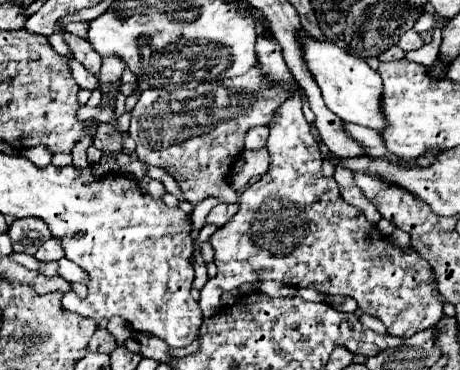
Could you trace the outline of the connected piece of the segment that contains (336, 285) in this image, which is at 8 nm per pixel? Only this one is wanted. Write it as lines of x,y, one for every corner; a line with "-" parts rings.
259,37
257,41
259,69
271,81
283,81
289,85
293,97
289,97
275,113
269,129
267,149
271,155
271,167
261,177
261,181
249,185
239,197
239,213
211,235
211,245
215,249
217,275
205,283
199,297
199,307
203,319
209,319
219,309
219,299
225,291
233,291
243,283
259,283
263,279
283,281
295,287
315,287
325,295
349,295
359,303
359,309
367,315
381,319
387,333
393,337
413,337
417,331
433,327
443,317
443,301
435,295
435,273
427,259
419,257
413,247
397,247
387,235
383,235
377,225
369,223
365,215
345,203
339,195
339,187
333,179
327,179
321,171
321,151
317,139
311,135
311,125
305,121
301,111
301,93
283,61
281,47
273,37

